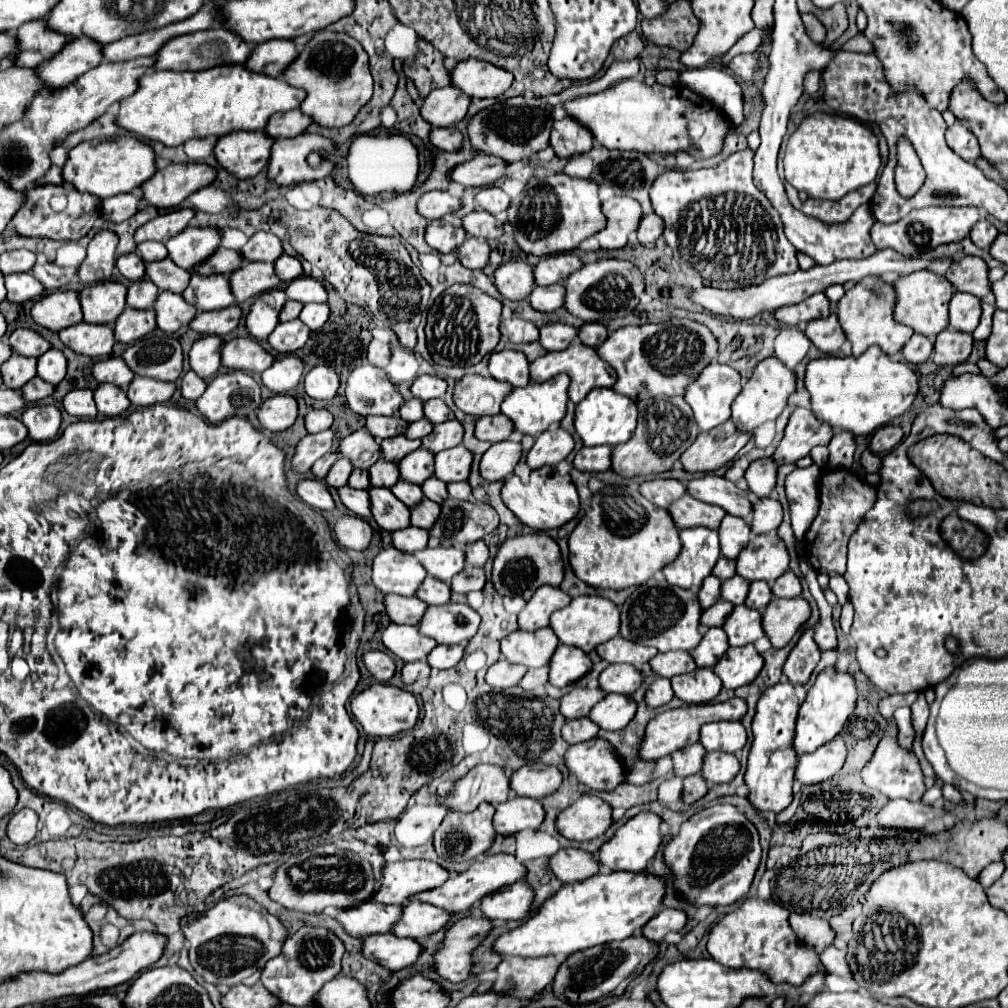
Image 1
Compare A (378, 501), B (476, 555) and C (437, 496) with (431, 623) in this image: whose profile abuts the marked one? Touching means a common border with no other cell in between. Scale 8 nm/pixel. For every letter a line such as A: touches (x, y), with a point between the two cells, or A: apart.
A: apart
B: apart
C: apart

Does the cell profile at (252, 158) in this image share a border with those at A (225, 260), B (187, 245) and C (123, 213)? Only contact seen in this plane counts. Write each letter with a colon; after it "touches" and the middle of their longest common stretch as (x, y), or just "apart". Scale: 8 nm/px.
A: apart
B: apart
C: apart

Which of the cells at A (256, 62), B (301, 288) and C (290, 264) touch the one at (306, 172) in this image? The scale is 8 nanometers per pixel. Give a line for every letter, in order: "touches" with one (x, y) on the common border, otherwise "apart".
A: apart
B: apart
C: apart

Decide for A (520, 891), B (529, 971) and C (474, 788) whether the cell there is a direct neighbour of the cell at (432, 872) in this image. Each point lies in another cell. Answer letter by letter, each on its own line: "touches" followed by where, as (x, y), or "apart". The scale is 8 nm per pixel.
A: apart
B: apart
C: apart

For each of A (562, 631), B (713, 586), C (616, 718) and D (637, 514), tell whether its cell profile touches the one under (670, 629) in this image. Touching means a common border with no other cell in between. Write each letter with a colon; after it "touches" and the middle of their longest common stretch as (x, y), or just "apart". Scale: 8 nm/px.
A: touches (620, 620)
B: touches (698, 600)
C: apart
D: touches (648, 578)

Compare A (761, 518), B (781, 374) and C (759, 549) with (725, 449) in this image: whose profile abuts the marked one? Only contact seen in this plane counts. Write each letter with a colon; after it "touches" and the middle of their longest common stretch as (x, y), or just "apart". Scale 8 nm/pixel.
A: apart
B: touches (738, 426)
C: apart

